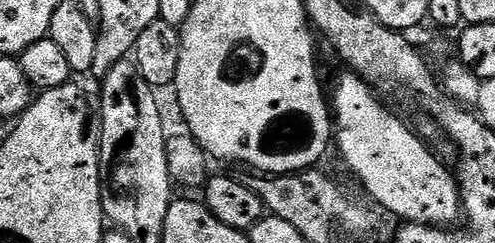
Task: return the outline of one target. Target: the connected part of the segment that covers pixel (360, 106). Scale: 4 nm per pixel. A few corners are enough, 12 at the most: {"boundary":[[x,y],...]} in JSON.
{"boundary":[[354,72],[335,82],[333,142],[404,223],[461,218],[456,175]]}

